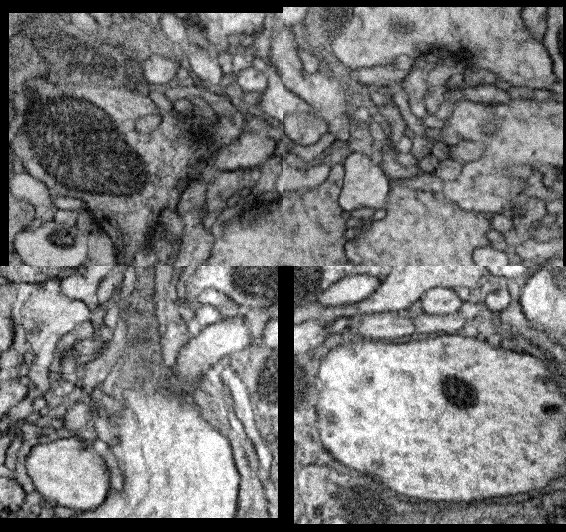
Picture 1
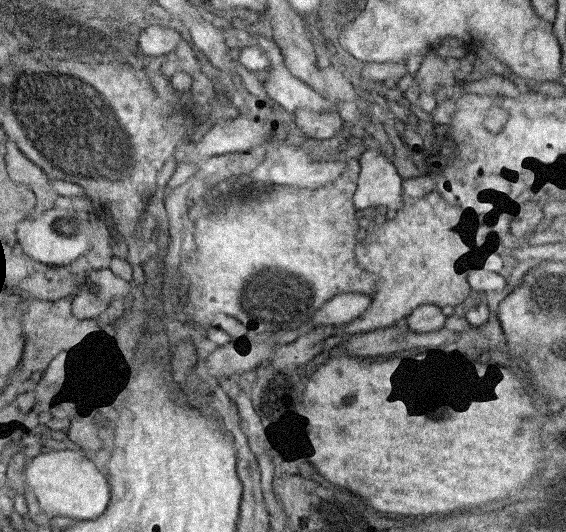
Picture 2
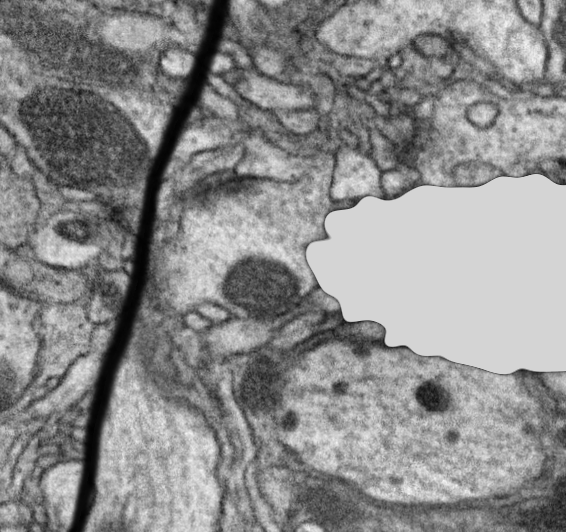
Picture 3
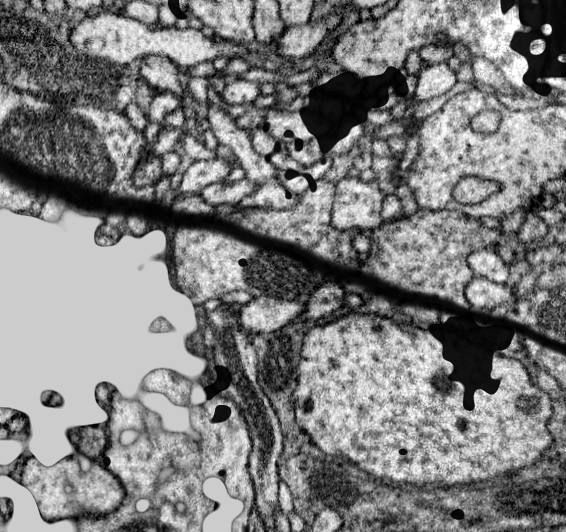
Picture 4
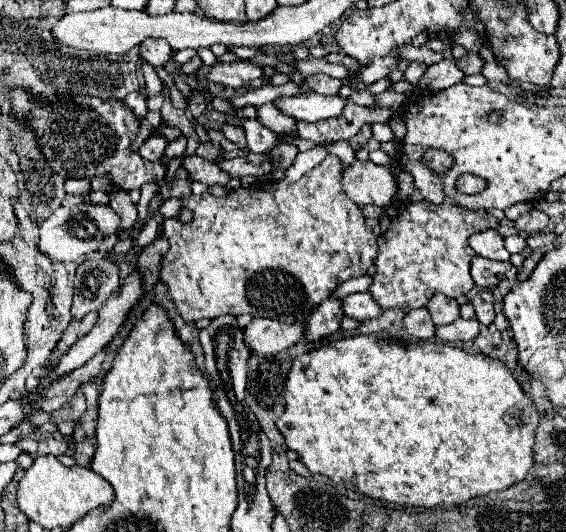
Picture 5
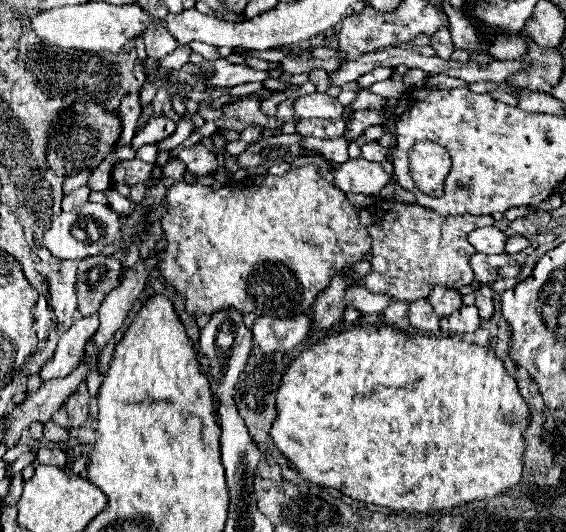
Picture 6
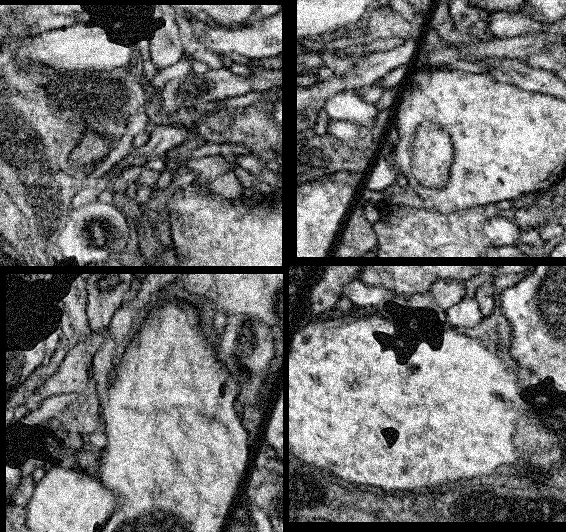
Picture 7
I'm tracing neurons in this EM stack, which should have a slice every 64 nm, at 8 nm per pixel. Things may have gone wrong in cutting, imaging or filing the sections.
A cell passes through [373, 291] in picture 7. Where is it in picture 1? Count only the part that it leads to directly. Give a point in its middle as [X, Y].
[346, 291]

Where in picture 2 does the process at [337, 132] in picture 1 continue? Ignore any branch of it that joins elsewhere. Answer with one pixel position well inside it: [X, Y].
[348, 113]

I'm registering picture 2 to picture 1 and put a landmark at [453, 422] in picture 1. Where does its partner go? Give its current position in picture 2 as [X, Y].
[432, 436]

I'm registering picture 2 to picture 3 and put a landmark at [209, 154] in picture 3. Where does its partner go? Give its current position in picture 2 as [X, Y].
[225, 157]

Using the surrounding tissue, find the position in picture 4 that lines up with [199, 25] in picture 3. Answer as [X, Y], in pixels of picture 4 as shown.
[180, 32]

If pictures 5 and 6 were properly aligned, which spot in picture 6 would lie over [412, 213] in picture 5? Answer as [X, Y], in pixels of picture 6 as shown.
[405, 205]

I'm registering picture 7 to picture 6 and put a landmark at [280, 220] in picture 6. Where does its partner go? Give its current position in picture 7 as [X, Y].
[316, 226]

